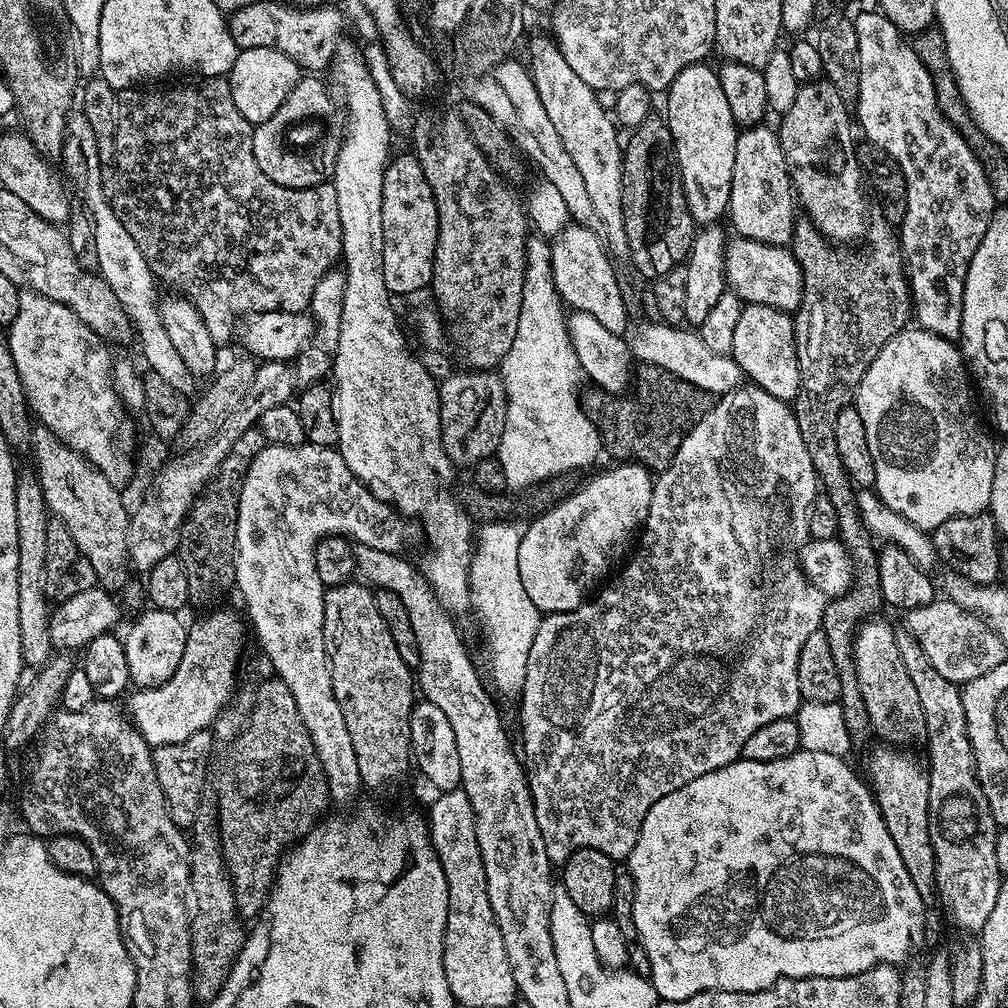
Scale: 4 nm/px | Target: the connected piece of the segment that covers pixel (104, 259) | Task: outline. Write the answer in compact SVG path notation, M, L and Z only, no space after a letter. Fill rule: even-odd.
M83 114L69 115L68 135L64 137L62 161L64 160L64 168L68 171L69 178L74 183L80 184L80 192L84 195L83 207L93 220L95 248L98 250L98 273L114 290L114 294L132 321L150 371L164 378L176 390L185 394L191 393L194 372L182 358L182 354L174 350L174 342L170 342L170 334L166 334L166 326L162 326L158 295L156 296L158 281L152 275L152 265L144 257L142 250L138 250L138 242L130 238L130 230L122 226L122 222L116 216L113 201L103 193L102 160L99 152L94 130L90 130L88 119Z

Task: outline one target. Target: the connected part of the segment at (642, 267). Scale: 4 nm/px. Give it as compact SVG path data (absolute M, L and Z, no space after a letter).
M651 114L631 129L623 149L624 189L622 210L626 222L628 256L632 264L647 278L666 274L666 270L683 265L692 250L692 239L698 225L690 215L686 194L676 161L674 138L663 115Z

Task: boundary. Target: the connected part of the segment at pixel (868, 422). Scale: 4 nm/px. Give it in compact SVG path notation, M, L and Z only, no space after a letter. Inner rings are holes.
M909 326L890 338L856 387L854 406L862 414L870 458L874 458L874 491L890 510L902 514L914 526L934 530L950 518L988 512L998 448L988 437L989 429L980 428L972 392L974 396L964 353L953 341L919 326Z

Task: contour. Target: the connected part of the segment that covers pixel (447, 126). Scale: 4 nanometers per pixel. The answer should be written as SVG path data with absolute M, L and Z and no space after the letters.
M455 107L422 109L412 124L412 148L411 151L414 153L416 161L422 166L422 174L426 174L426 182L430 182L430 190L434 194L434 202L438 210L438 242L434 254L430 292L436 295L436 300L440 303L438 305L439 311L450 325L451 339L453 336L457 346L460 347L460 356L464 359L463 367L477 372L499 369L506 354L510 354L510 346L514 346L514 334L518 334L518 314L522 310L522 282L524 281L524 271L528 265L526 250L530 239L530 221L525 205L522 203L521 197L520 200L516 197L515 190L504 181L507 179L489 162L486 154L482 154L478 142L474 142L466 122Z

